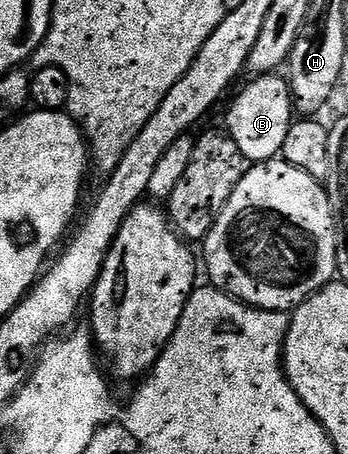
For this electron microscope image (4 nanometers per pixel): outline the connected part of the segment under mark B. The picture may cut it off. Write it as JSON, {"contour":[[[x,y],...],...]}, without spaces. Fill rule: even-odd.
{"contour":[[[261,74],[253,78],[233,101],[226,123],[230,137],[234,138],[247,162],[258,164],[275,160],[283,149],[288,131],[294,121],[293,97],[290,84],[279,74]]]}

